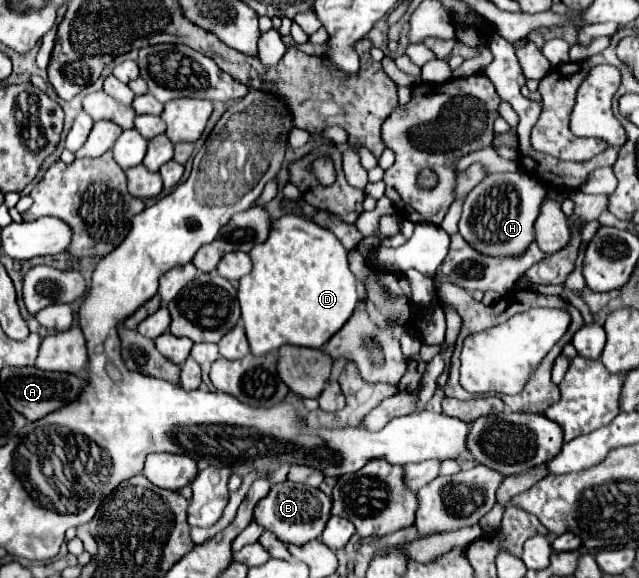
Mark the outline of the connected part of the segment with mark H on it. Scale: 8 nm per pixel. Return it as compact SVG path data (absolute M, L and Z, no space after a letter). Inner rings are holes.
M492 173L486 175L466 197L458 223L460 235L482 255L510 257L524 255L534 241L534 221L546 197L546 187L526 173Z

